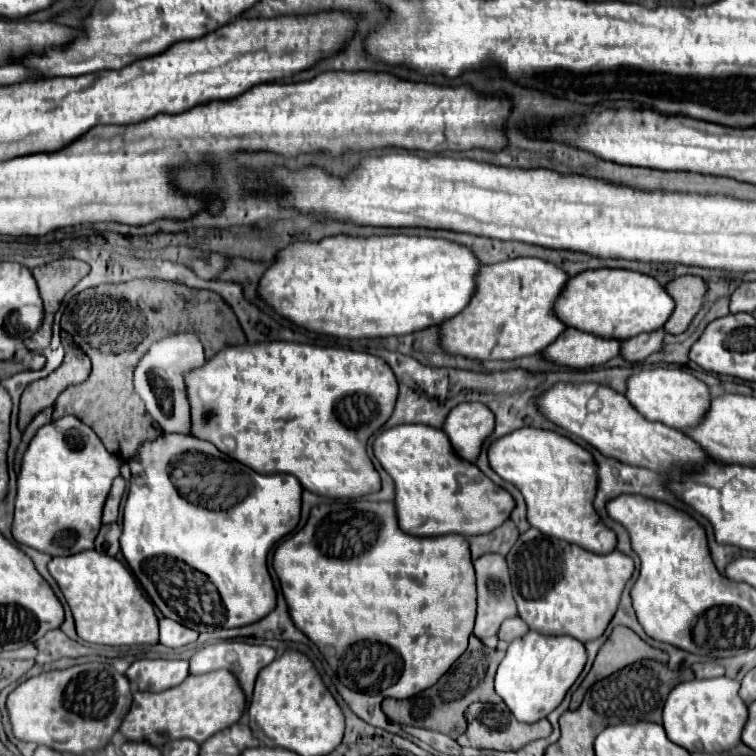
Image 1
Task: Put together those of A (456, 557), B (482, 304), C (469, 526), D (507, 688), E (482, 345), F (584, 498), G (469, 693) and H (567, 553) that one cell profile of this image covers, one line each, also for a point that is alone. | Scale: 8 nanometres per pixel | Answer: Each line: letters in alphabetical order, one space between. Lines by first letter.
A
B E
C
D
F
G
H

